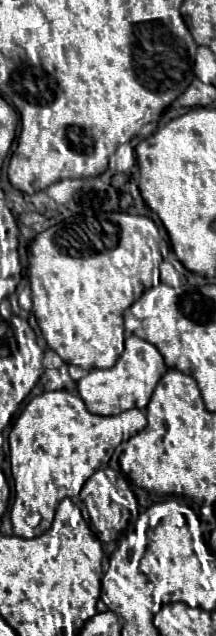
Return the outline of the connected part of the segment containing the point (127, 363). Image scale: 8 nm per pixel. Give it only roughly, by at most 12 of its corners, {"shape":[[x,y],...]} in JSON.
{"shape":[[129,336],[115,366],[77,382],[91,414],[147,406],[167,372],[147,340]]}

